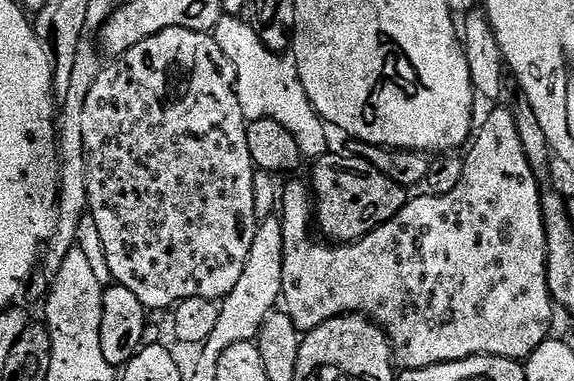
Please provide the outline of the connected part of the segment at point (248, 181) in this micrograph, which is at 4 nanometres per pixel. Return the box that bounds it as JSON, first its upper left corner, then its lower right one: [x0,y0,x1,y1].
[81,27,260,311]

